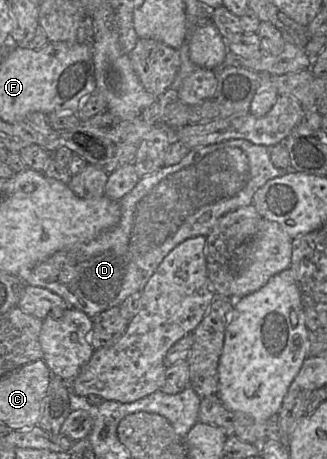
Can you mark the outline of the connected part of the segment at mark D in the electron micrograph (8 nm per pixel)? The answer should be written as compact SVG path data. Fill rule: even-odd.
M231 139L217 144L208 146L200 146L192 148L182 158L182 160L172 166L163 166L152 174L140 178L134 188L123 196L119 201L121 216L118 224L102 233L97 237L85 244L75 244L64 250L58 251L51 255L47 260L37 265L29 274L27 279L24 279L25 285L38 286L46 288L53 293L56 293L63 298L69 307L80 310L93 318L97 314L108 310L112 307L120 306L124 300L135 292L141 292L154 274L162 260L166 255L178 244L184 240L196 236L206 236L216 221L228 212L234 211L240 207L248 206L253 202L255 192L261 188L265 183L273 178L283 176L289 172L296 172L291 170L290 165L288 168L277 168L273 165L270 159L270 147L264 145L256 145L244 139Z

